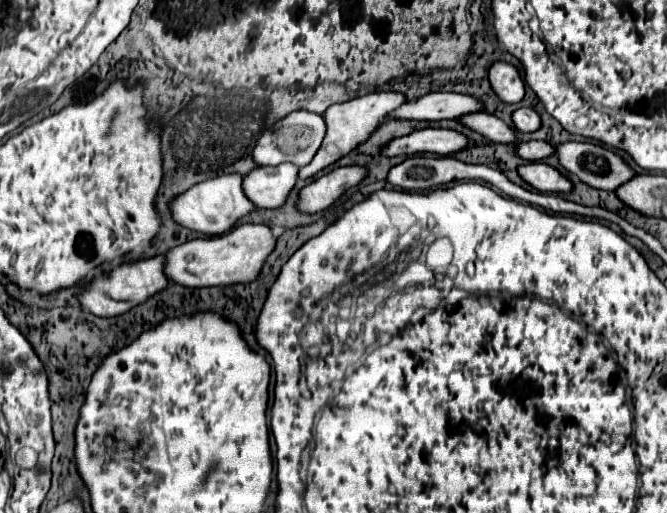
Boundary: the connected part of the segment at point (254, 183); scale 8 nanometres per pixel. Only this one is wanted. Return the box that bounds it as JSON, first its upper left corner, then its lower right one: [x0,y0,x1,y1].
[244,162,300,208]

